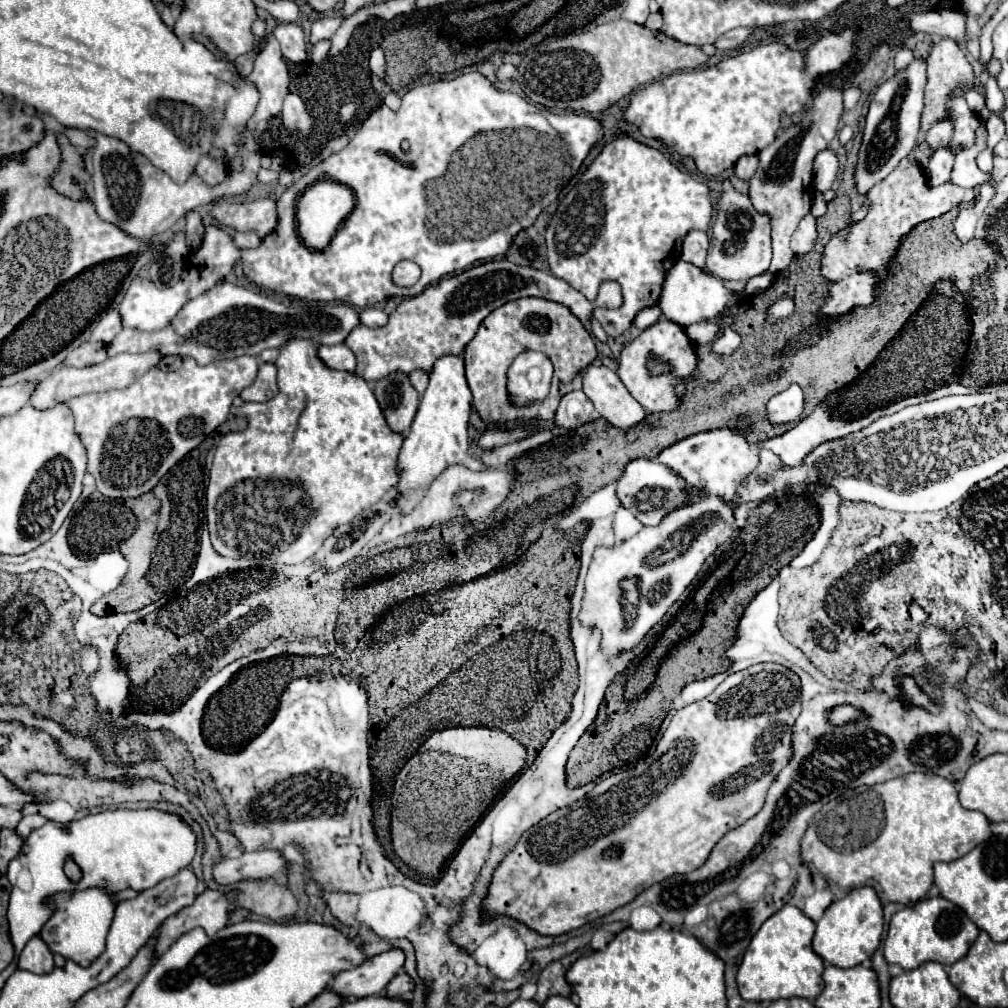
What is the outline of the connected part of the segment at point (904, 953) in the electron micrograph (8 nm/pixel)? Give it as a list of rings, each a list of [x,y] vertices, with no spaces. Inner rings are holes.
[[[925,897],[891,917],[887,939],[883,945],[885,959],[887,963],[899,963],[903,969],[915,969],[925,961],[953,965],[957,959],[967,955],[977,935],[977,925],[965,915],[961,907],[943,897]]]

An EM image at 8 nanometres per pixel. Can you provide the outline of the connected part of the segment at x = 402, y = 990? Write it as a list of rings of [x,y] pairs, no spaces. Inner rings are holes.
[[[399,971],[391,981],[389,981],[389,985],[387,985],[387,989],[385,989],[385,997],[389,997],[389,999],[401,999],[401,997],[405,997],[407,993],[411,993],[413,991],[413,981],[409,979],[409,975],[405,975],[405,971]]]

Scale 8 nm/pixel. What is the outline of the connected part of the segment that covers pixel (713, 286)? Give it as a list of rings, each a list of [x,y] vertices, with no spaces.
[[[677,261],[671,269],[669,269],[669,275],[665,277],[665,287],[661,291],[661,299],[659,299],[659,307],[663,311],[663,315],[681,325],[681,327],[687,327],[687,325],[693,325],[693,323],[699,323],[699,321],[709,321],[709,319],[717,319],[725,309],[729,309],[733,303],[737,303],[741,297],[749,297],[749,295],[759,295],[763,291],[767,291],[773,283],[773,273],[771,271],[765,271],[753,279],[747,281],[747,285],[741,289],[741,291],[731,291],[723,285],[721,279],[713,277],[713,275],[705,275],[705,271],[701,271],[701,267],[693,267],[691,263],[685,263],[685,261]]]

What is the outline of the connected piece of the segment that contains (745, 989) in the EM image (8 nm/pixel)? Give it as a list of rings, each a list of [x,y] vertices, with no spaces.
[[[785,905],[773,913],[751,939],[741,967],[737,971],[737,987],[747,1001],[775,1001],[789,997],[815,999],[823,991],[823,959],[811,949],[815,923],[795,905]]]

